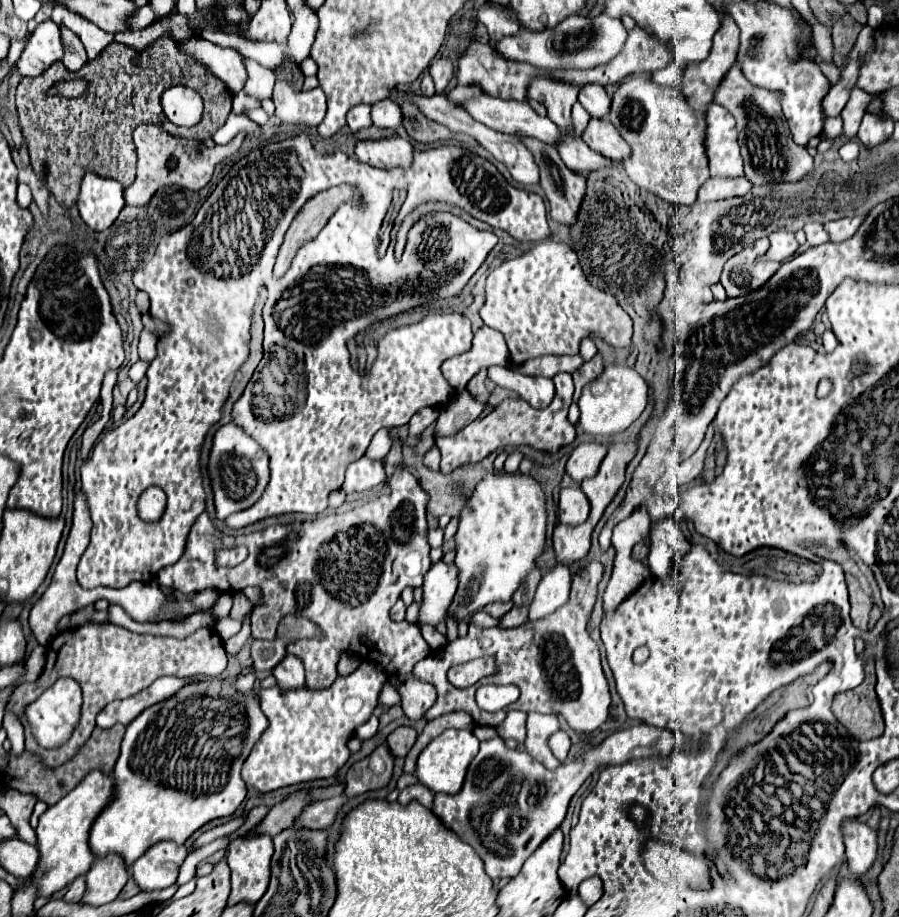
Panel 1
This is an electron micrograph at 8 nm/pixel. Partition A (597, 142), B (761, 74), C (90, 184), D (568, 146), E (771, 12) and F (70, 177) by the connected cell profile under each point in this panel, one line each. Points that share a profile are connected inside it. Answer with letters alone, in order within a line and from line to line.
A
B E
C
D
F

